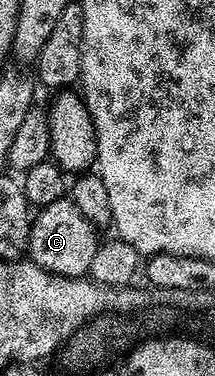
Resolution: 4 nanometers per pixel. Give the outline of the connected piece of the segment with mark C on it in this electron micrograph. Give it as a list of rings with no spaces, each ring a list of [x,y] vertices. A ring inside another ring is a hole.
[[[63,196],[58,201],[48,203],[39,208],[33,214],[30,223],[30,234],[26,240],[26,253],[29,260],[33,261],[46,272],[56,273],[62,277],[81,277],[89,274],[92,267],[92,255],[96,255],[100,244],[100,237],[97,237],[96,227],[84,215],[80,215],[80,207],[70,202],[69,196]]]

